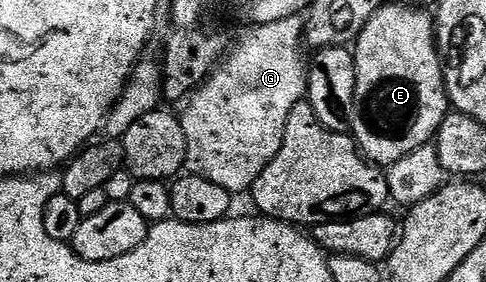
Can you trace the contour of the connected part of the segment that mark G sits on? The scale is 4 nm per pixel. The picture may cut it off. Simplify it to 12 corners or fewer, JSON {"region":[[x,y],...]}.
{"region":[[303,16],[185,100],[185,170],[249,192],[306,99]]}

